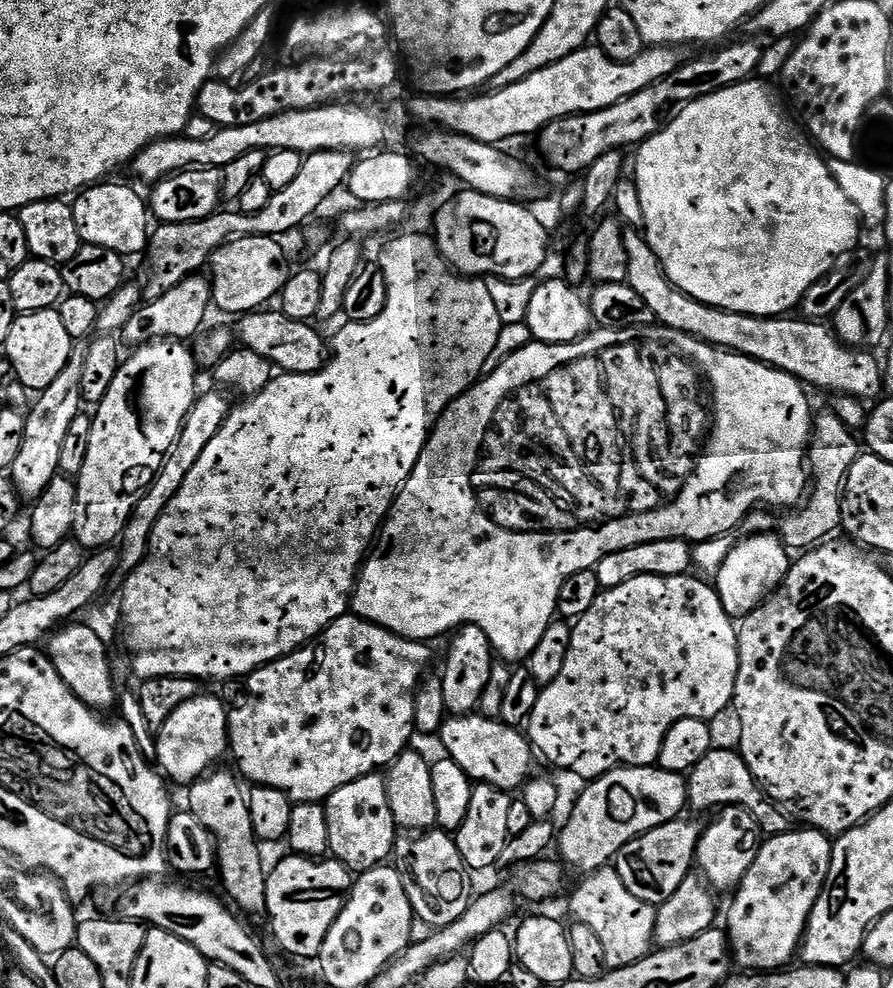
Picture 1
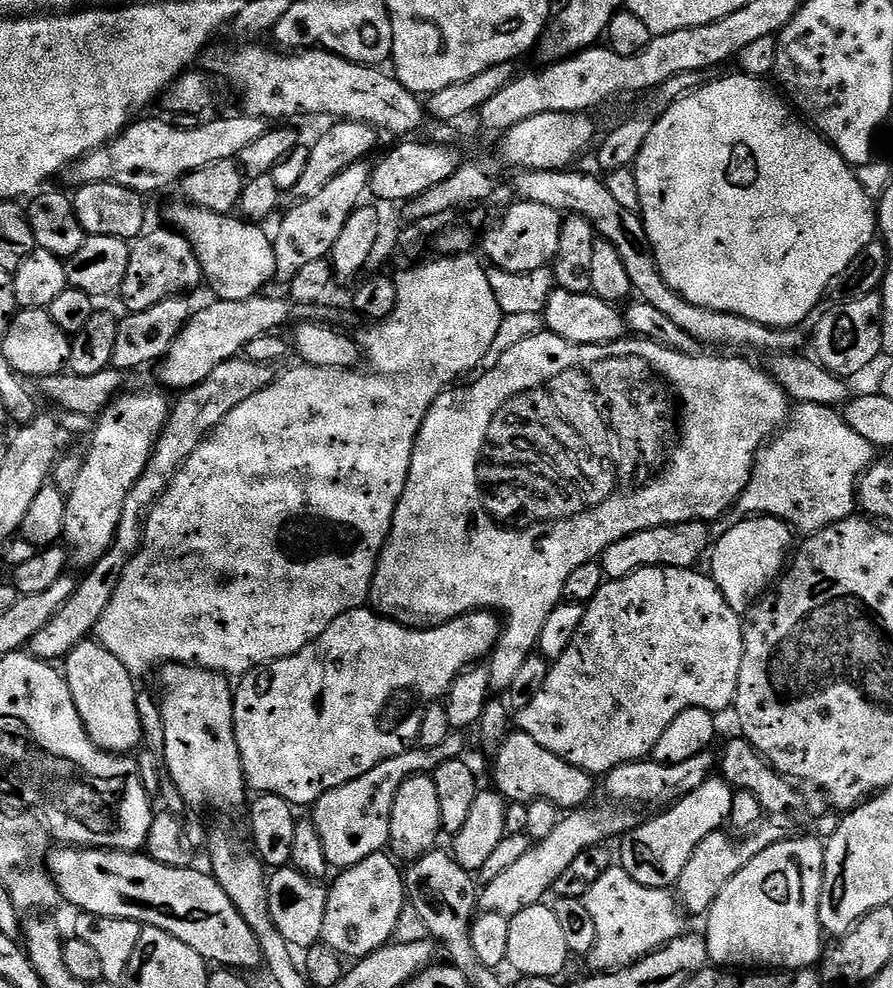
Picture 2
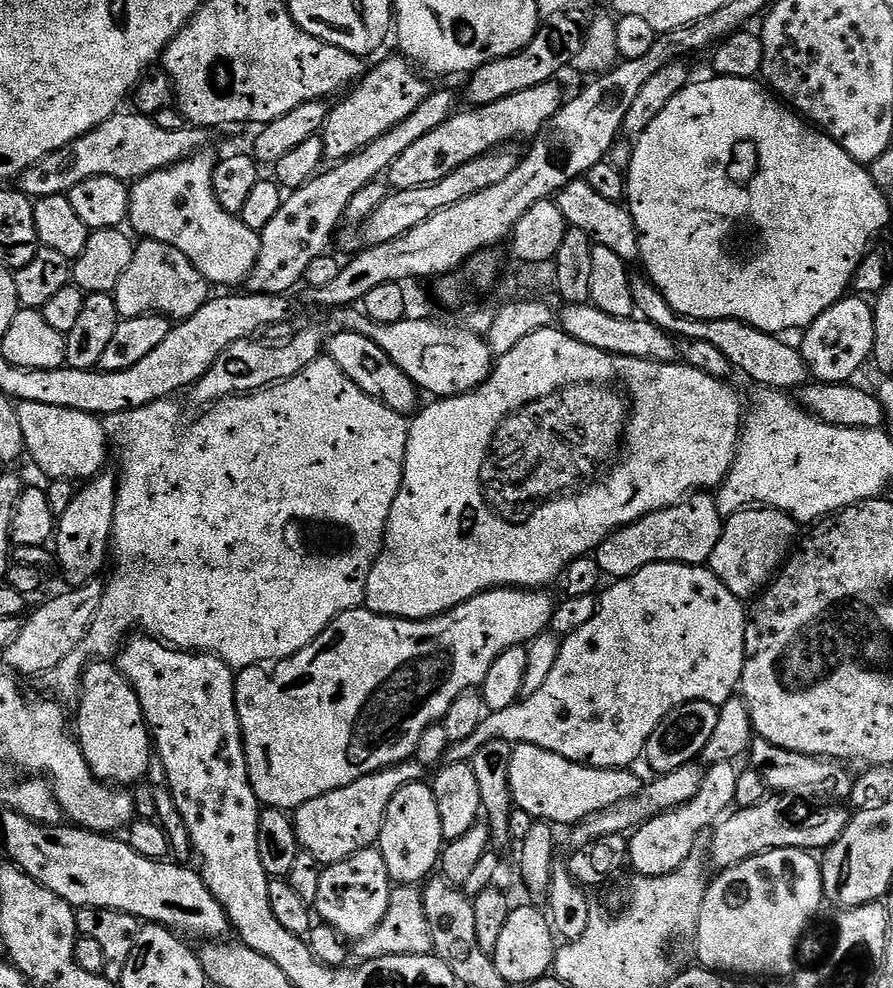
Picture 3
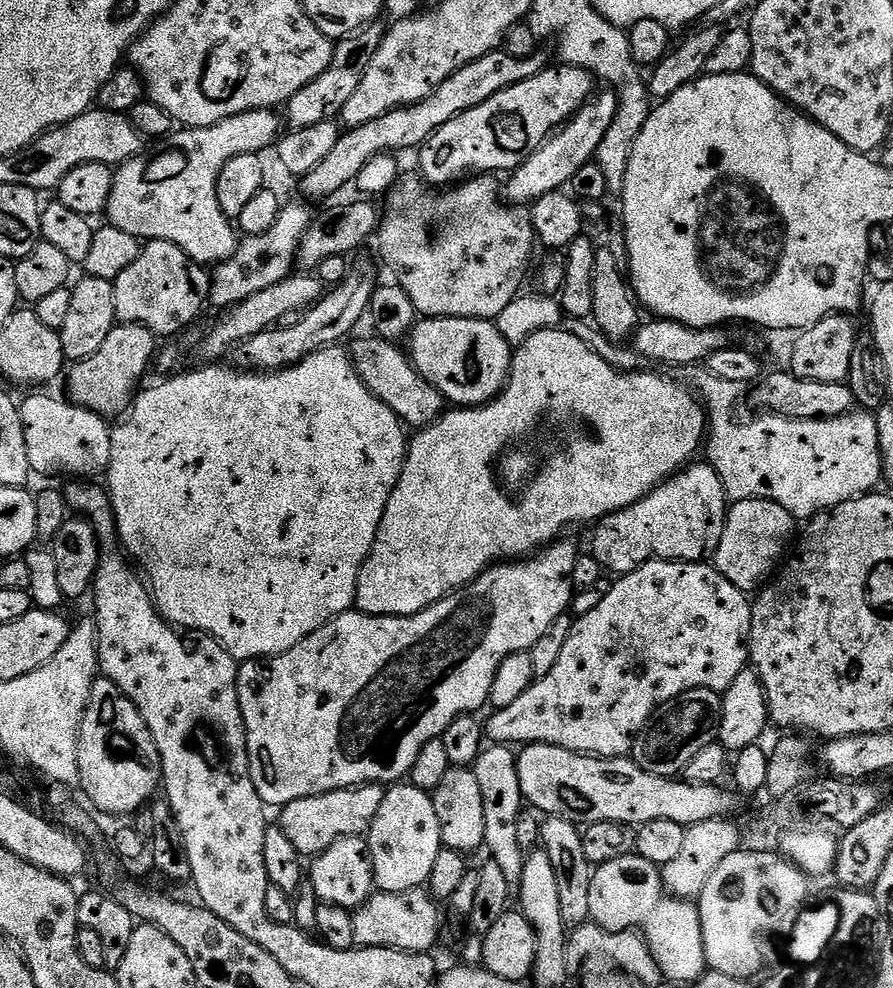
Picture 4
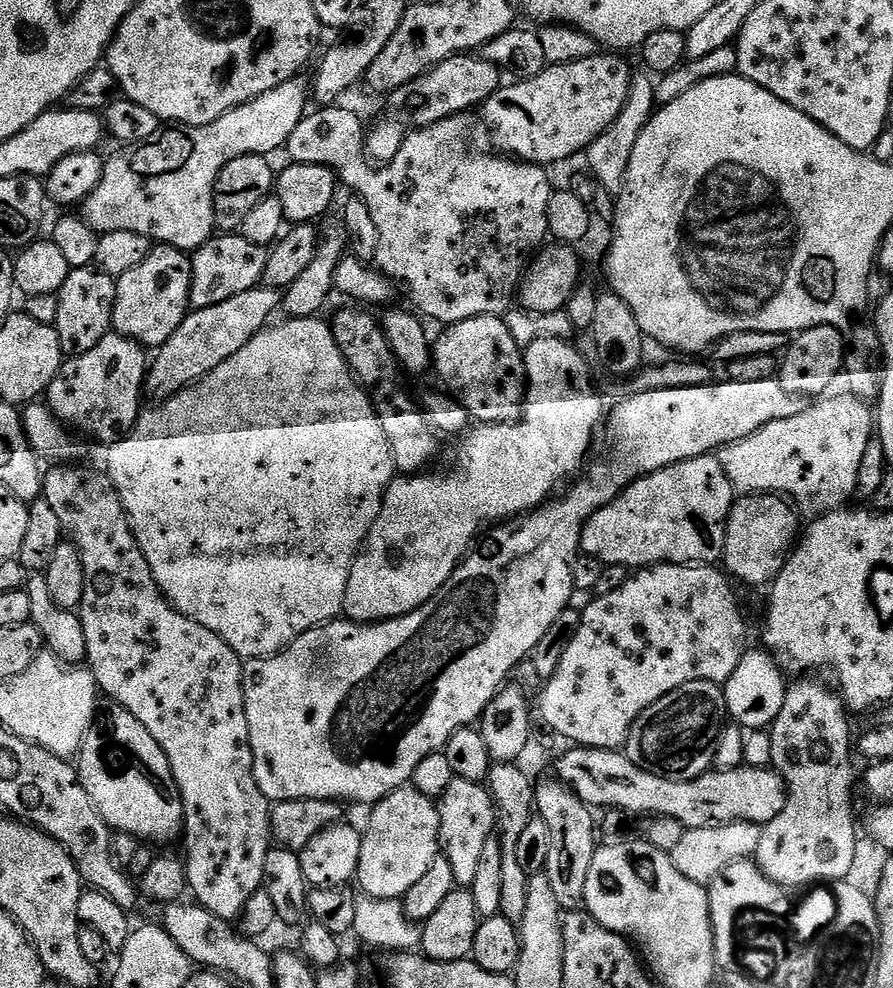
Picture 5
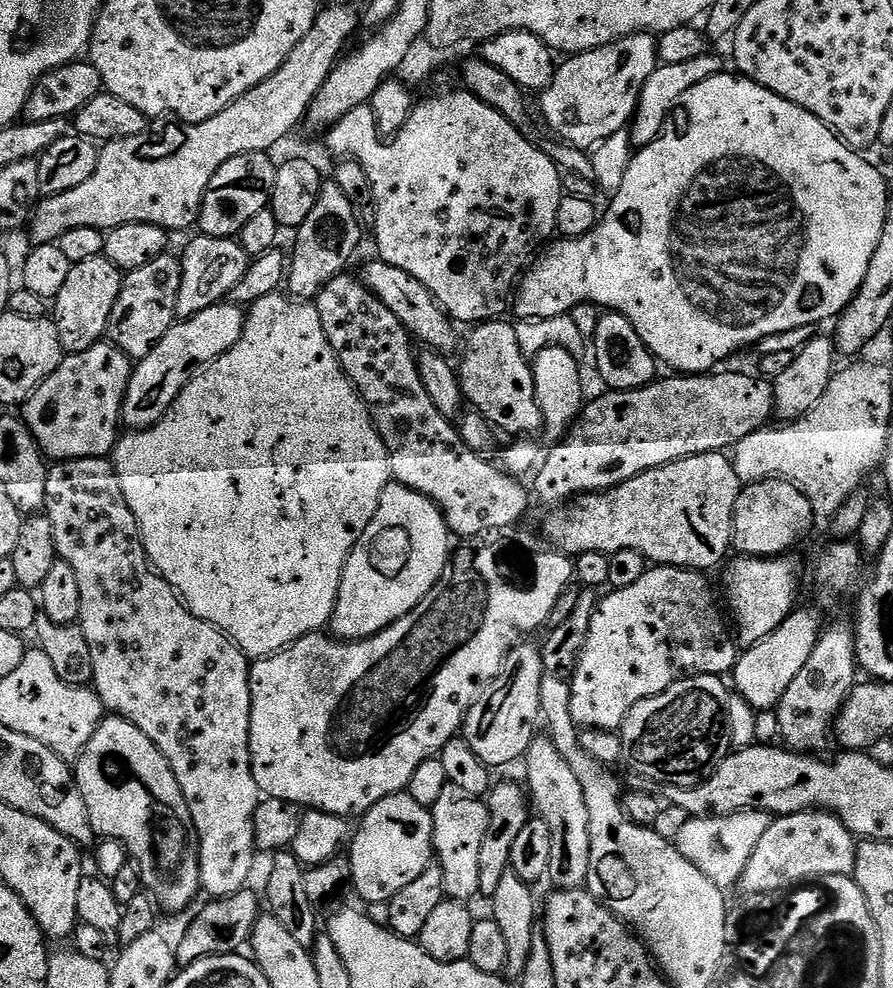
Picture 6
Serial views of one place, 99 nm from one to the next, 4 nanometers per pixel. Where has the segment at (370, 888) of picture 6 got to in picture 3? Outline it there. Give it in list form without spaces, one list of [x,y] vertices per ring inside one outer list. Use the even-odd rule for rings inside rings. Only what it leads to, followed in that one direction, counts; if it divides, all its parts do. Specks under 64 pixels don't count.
[[[424,782],[402,786],[386,810],[386,822],[382,822],[382,834],[378,841],[392,881],[397,885],[415,886],[427,881],[437,871],[445,843],[442,818],[438,818],[438,802],[434,802],[431,787]]]

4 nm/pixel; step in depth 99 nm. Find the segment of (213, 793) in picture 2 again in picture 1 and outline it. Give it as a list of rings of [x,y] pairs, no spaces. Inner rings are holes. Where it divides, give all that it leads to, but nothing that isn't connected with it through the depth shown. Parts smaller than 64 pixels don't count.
[[[201,694],[190,702],[178,706],[170,714],[167,722],[158,729],[156,739],[157,756],[155,763],[159,771],[169,781],[177,780],[183,786],[191,785],[216,764],[229,751],[228,747],[228,713],[229,709],[216,696]]]

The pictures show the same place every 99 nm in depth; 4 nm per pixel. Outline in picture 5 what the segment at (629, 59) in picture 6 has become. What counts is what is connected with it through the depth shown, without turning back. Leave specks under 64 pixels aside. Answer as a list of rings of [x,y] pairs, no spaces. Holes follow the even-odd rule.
[[[595,54],[590,57],[582,58],[581,61],[572,61],[569,64],[554,64],[545,67],[544,71],[539,72],[534,78],[529,80],[517,79],[512,82],[512,85],[502,86],[498,91],[485,100],[482,105],[482,113],[484,112],[484,124],[488,127],[488,132],[492,135],[492,144],[497,153],[503,154],[508,158],[515,158],[524,161],[525,164],[539,164],[541,166],[549,166],[548,164],[556,164],[559,160],[568,160],[571,156],[578,157],[585,150],[591,146],[591,144],[599,138],[599,136],[607,130],[608,127],[618,118],[621,114],[623,107],[626,106],[627,95],[630,94],[631,82],[634,75],[634,68],[631,68],[626,61],[623,60],[623,55],[620,54],[604,54],[608,56],[602,56],[602,54]]]

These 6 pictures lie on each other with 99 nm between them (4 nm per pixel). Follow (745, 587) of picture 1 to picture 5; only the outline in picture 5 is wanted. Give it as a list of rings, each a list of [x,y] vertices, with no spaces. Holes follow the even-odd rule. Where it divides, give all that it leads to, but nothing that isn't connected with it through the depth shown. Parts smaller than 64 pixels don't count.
[[[741,495],[733,503],[728,515],[728,533],[724,539],[722,557],[727,575],[733,581],[741,580],[744,584],[771,585],[788,557],[792,555],[792,549],[802,528],[799,518],[801,519],[797,509],[779,495]]]

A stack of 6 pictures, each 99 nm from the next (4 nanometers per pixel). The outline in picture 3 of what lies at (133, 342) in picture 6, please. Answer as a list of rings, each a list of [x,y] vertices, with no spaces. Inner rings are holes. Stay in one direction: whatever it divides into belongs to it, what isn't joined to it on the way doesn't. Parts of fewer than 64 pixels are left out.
[[[141,239],[136,244],[134,258],[130,262],[130,270],[126,270],[126,274],[122,274],[122,278],[118,278],[114,299],[118,314],[125,320],[155,314],[167,316],[169,320],[179,322],[198,314],[198,310],[202,310],[204,303],[210,299],[210,292],[208,291],[210,291],[208,281],[190,262],[190,258],[186,258],[186,254],[174,250],[174,246],[166,246],[166,242]]]

